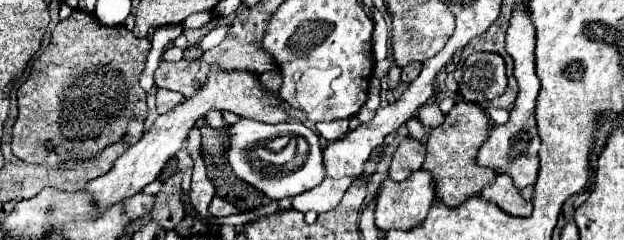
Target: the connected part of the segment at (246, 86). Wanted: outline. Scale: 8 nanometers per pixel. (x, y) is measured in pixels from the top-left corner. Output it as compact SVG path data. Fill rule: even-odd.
M213 68L209 72L209 78L207 78L207 84L203 86L203 90L199 90L197 94L193 94L191 98L183 100L177 108L173 108L171 112L159 116L155 120L155 124L151 126L149 132L143 134L143 138L129 146L113 164L113 168L105 174L105 176L99 176L91 182L85 184L85 192L91 194L93 198L93 204L99 212L107 210L109 206L125 200L125 198L131 198L133 194L141 192L143 186L147 186L149 182L153 182L159 172L163 170L165 162L169 158L173 158L179 148L183 146L185 138L187 138L187 132L191 130L191 126L201 118L205 116L209 110L229 110L229 112L235 112L243 118L251 118L251 120L261 120L261 122L269 122L269 124L277 124L277 122L285 122L287 120L287 114L285 110L281 108L281 100L277 94L271 94L267 92L259 80L253 76L253 72L247 72L247 70L231 70L231 72L223 72L219 68Z

